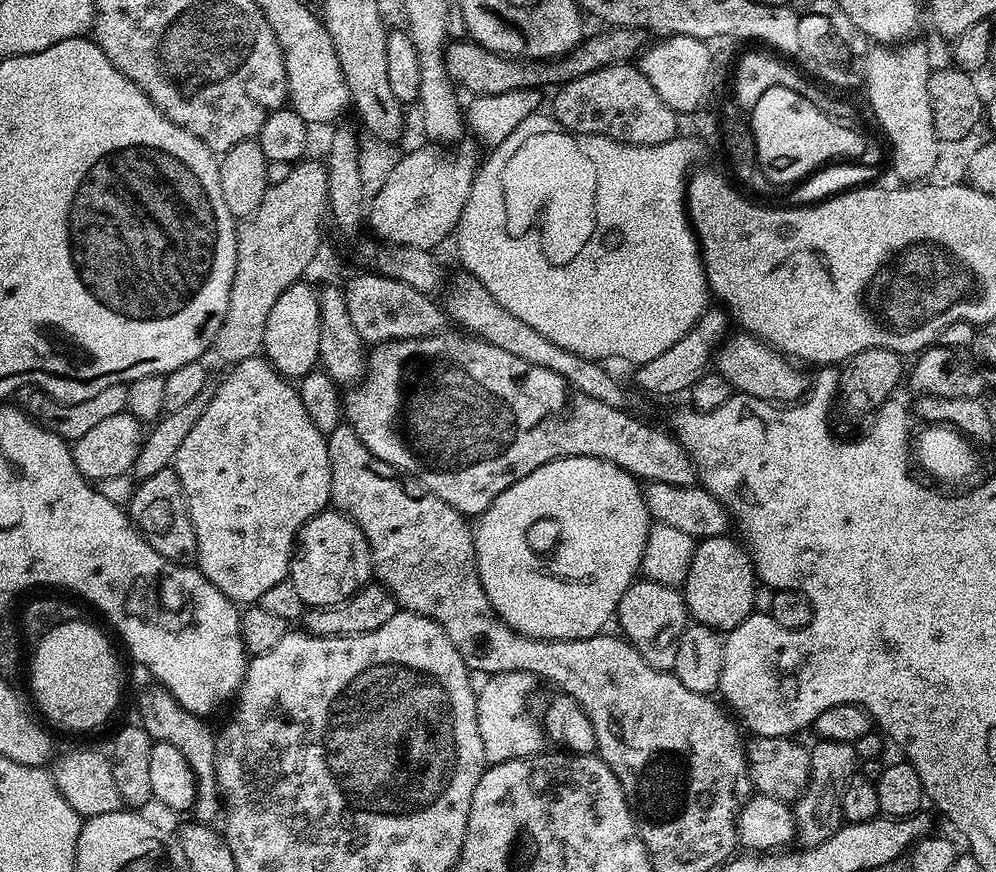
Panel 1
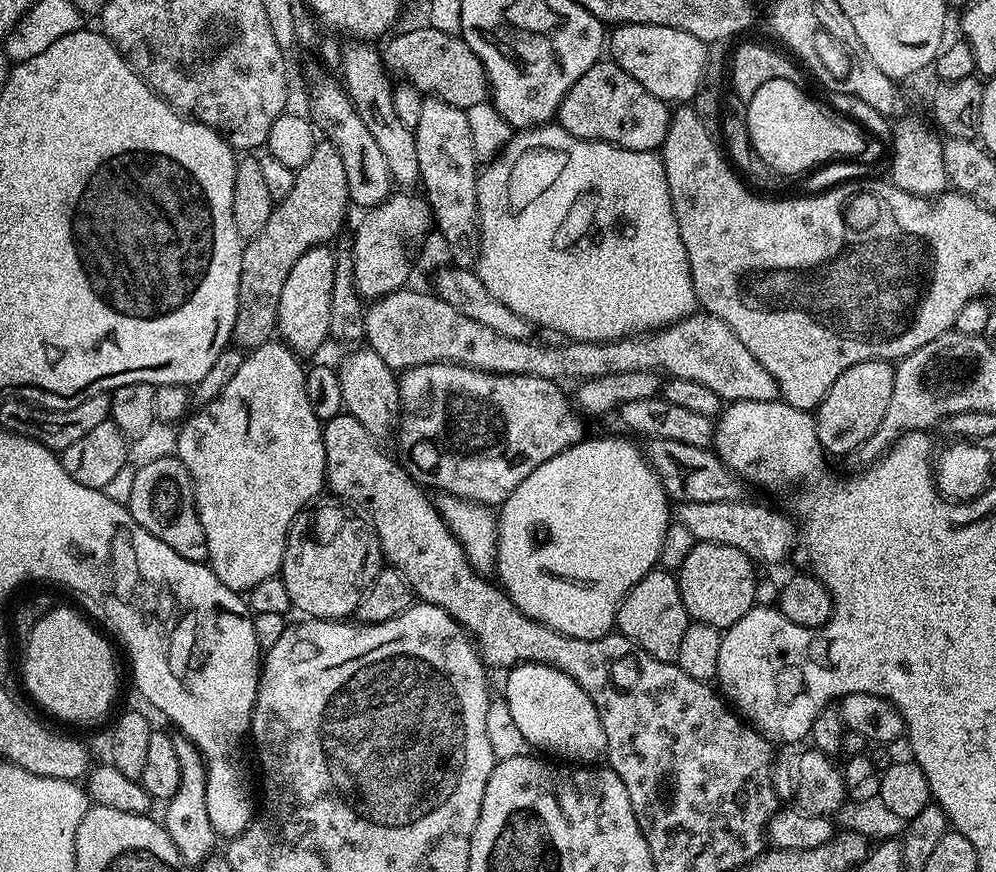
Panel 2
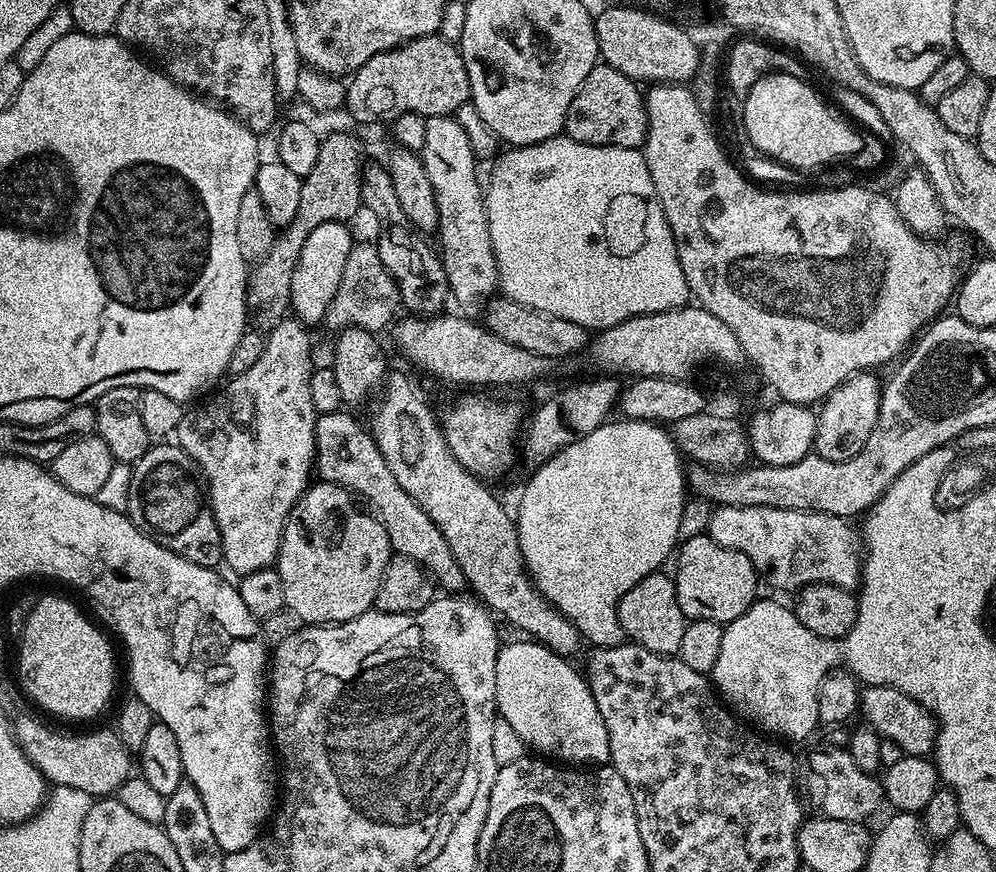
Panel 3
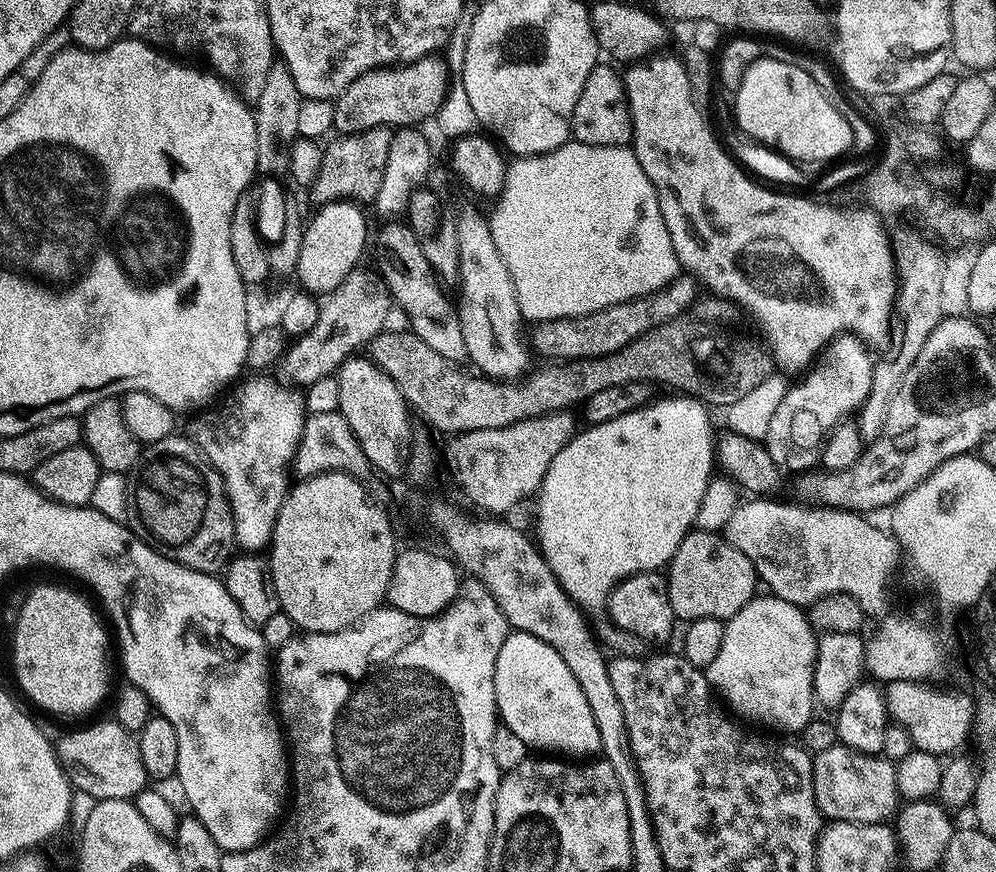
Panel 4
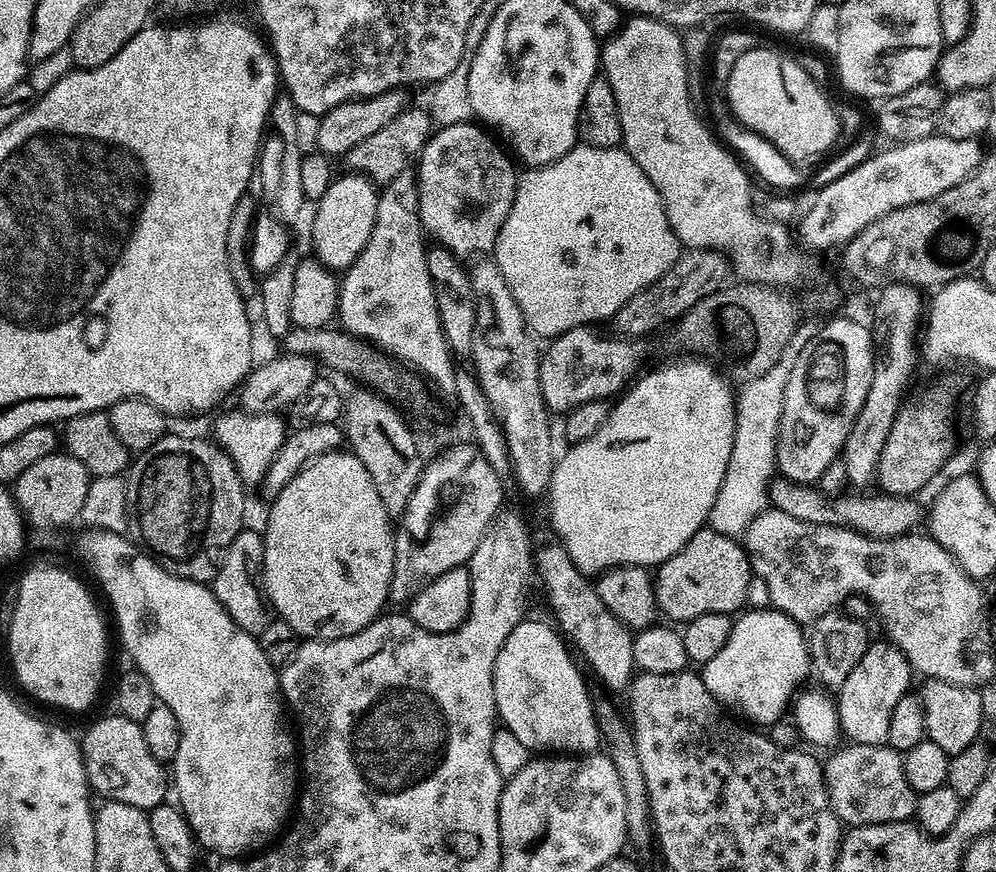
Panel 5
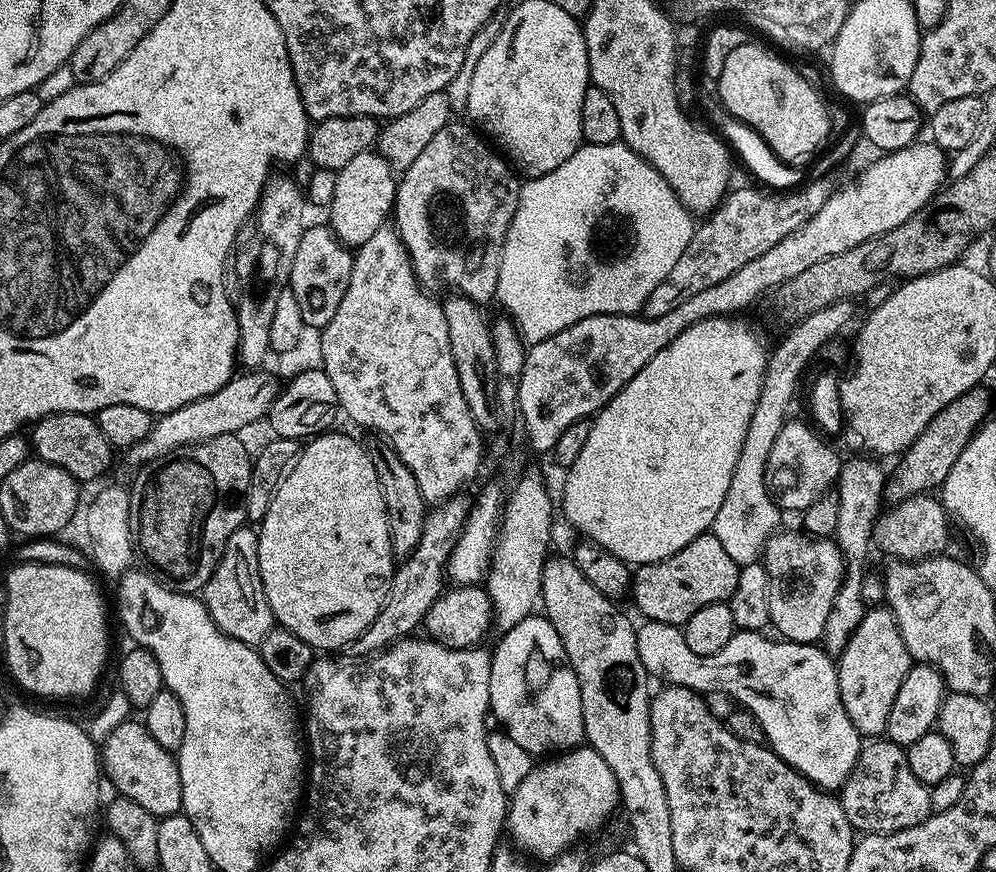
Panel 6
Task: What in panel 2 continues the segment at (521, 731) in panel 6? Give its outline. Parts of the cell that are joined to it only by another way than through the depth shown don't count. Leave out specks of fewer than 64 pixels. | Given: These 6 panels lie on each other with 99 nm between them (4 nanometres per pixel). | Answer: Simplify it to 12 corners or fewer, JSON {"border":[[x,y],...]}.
{"border":[[518,664],[502,699],[529,749],[592,766],[608,747],[574,678]]}

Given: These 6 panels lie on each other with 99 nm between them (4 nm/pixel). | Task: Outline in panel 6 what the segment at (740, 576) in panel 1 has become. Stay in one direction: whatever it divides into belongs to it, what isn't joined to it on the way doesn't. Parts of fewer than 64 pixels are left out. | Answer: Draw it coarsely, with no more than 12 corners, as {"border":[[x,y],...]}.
{"border":[[705,534],[632,572],[645,621],[730,601],[741,565]]}

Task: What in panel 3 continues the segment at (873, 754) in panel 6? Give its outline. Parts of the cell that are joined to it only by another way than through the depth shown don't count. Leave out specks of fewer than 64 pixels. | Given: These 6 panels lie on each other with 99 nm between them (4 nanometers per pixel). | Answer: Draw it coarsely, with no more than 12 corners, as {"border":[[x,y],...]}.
{"border":[[822,746],[802,772],[807,803],[826,818],[867,821],[881,781],[847,748]]}

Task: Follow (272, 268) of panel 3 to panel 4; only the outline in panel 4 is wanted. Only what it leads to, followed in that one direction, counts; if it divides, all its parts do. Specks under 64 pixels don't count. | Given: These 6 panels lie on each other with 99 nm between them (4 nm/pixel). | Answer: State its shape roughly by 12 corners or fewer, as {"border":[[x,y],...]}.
{"border":[[393,129],[326,144],[313,205],[375,201]]}

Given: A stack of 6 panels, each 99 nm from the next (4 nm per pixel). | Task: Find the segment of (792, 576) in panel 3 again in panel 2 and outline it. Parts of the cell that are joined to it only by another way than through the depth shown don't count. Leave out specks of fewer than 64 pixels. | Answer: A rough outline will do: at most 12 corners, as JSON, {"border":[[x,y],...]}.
{"border":[[677,503],[702,544],[757,565],[791,554],[797,525],[764,504]]}

